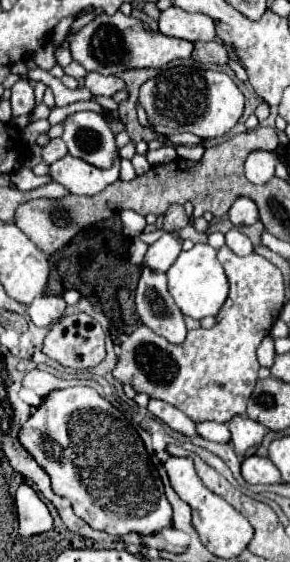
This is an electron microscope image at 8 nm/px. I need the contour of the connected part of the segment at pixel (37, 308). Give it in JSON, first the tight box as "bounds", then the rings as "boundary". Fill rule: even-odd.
{"bounds":[27,296,67,328],"boundary":[[[41,296],[41,298],[35,298],[29,306],[27,306],[27,314],[31,316],[33,324],[39,326],[39,328],[49,328],[51,324],[55,324],[63,312],[65,312],[67,304],[61,296]]]}

